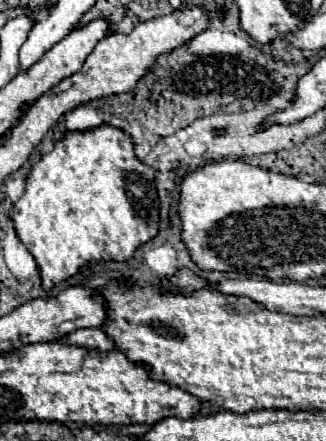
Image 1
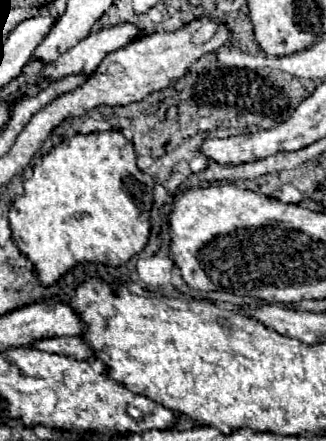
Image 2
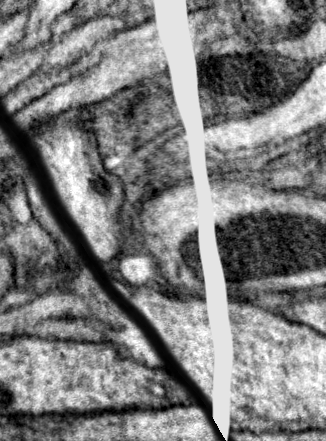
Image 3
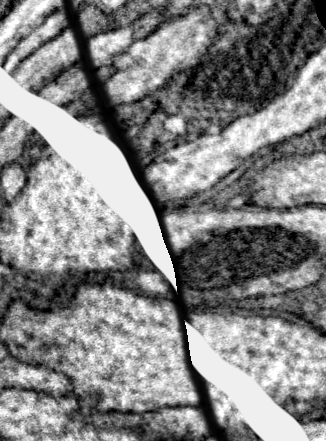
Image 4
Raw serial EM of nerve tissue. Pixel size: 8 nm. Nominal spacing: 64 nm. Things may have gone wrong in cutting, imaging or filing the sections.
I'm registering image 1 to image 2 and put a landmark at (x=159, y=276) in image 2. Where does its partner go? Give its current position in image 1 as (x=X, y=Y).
(x=166, y=263)

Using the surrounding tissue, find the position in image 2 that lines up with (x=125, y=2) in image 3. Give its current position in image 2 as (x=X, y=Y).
(x=165, y=6)

